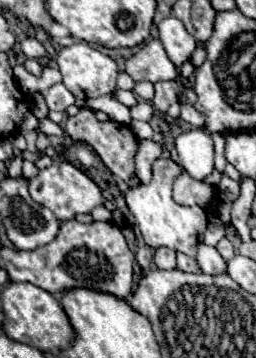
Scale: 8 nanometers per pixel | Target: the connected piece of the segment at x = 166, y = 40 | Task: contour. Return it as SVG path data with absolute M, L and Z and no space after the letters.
M168 16L158 24L158 38L164 44L166 54L170 56L170 60L176 66L188 62L190 54L196 48L194 36L190 36L190 32L184 28L184 24L174 16Z

